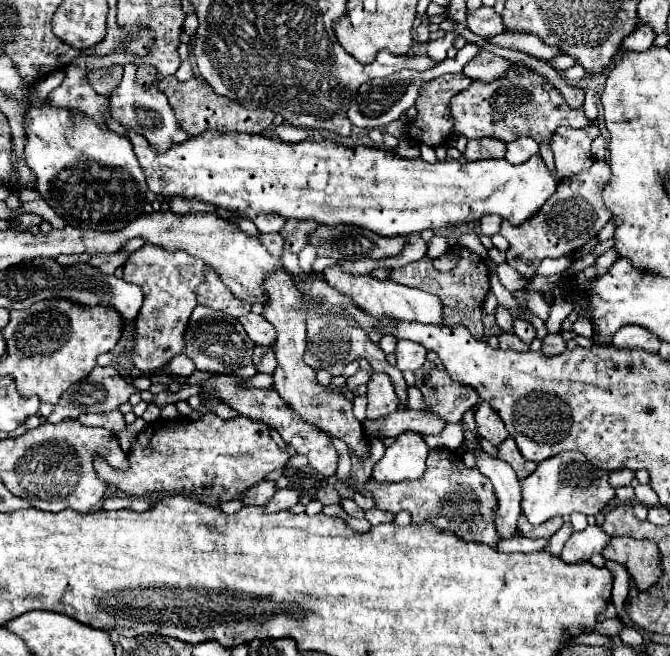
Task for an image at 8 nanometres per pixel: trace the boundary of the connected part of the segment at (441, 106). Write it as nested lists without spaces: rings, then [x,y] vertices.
[[[442,75],[426,81],[416,101],[418,117],[410,123],[410,137],[416,143],[436,147],[450,135],[450,99],[470,87],[472,79],[466,75]]]

